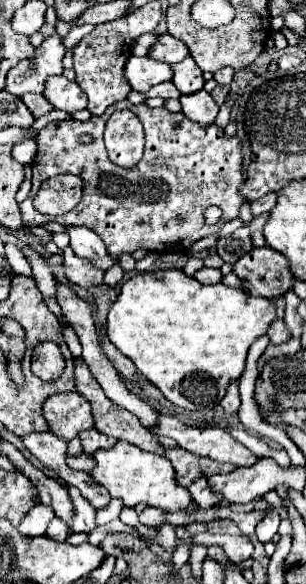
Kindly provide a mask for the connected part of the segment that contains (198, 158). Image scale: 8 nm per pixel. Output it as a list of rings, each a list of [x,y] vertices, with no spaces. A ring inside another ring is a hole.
[[[118,101],[110,105],[104,114],[90,117],[88,121],[76,121],[76,119],[66,119],[66,121],[54,121],[48,127],[44,127],[38,137],[38,153],[32,161],[32,191],[30,195],[36,195],[42,181],[48,177],[60,175],[60,173],[72,173],[82,177],[84,189],[82,189],[82,201],[66,215],[58,217],[56,221],[60,225],[84,225],[98,233],[98,237],[104,241],[110,257],[120,259],[124,253],[134,253],[136,249],[146,249],[154,253],[170,253],[170,251],[184,251],[188,249],[194,241],[200,241],[208,235],[214,235],[226,221],[238,217],[240,207],[246,203],[246,199],[240,193],[244,173],[242,173],[242,143],[240,137],[226,137],[224,129],[214,125],[198,125],[190,121],[184,113],[170,113],[164,107],[162,109],[150,109],[148,105],[132,105],[130,101]],[[130,109],[138,115],[138,119],[144,125],[146,133],[146,145],[144,145],[144,155],[142,159],[130,167],[122,169],[116,163],[110,161],[102,133],[105,130],[105,123],[110,118],[110,113],[116,110]],[[90,135],[92,143],[82,143],[80,137]],[[216,205],[222,209],[222,217],[216,225],[208,225],[204,221],[204,211]]]

